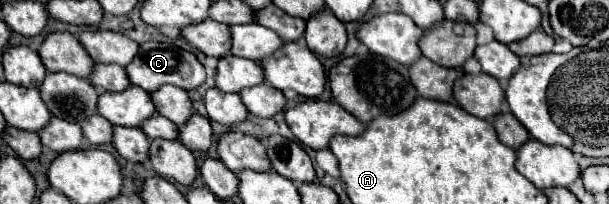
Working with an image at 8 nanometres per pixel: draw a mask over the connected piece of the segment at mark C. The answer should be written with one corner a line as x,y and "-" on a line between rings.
144,42
144,44
140,44
136,58
128,66
124,66
124,70
126,70
128,80
132,84
144,88
146,92
152,92
154,88
158,88
162,84
172,84
172,86
178,86
184,90
192,90
192,88
198,88
206,80
206,70
200,64
200,60
192,52
186,52
178,46
174,46
172,42

